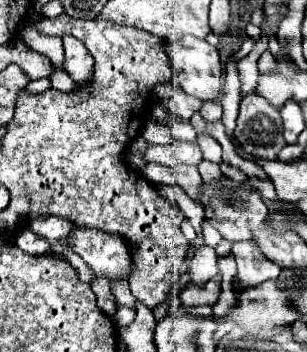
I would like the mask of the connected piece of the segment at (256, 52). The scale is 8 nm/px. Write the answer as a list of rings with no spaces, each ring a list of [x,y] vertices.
[[[262,31],[262,39],[256,41],[254,49],[238,61],[238,77],[240,77],[240,91],[242,95],[248,95],[250,91],[256,89],[256,79],[258,79],[258,69],[256,69],[256,63],[262,55],[262,51],[266,51],[266,45],[268,45],[268,35],[266,31]]]

